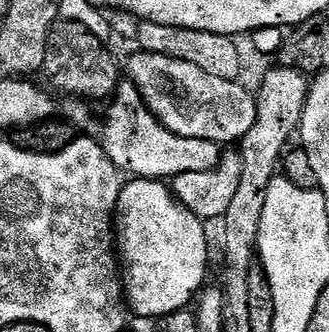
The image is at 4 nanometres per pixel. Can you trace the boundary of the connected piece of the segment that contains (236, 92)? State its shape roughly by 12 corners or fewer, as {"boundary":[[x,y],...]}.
{"boundary":[[145,50],[126,78],[165,129],[238,144],[253,129],[242,82]]}

